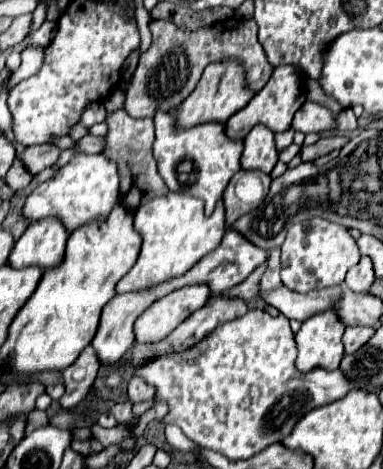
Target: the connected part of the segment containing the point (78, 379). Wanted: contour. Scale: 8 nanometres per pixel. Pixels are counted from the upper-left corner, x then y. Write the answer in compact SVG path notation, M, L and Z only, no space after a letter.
M87 346L79 354L79 358L69 368L65 368L65 372L63 372L65 394L59 400L63 408L73 408L87 396L89 388L95 382L97 370L99 370L99 360L97 360L93 348Z

